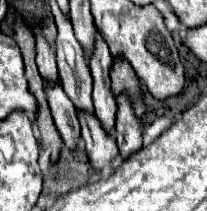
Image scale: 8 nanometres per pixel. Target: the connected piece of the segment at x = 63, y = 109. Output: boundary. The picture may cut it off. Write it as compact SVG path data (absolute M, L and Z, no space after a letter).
M43 80L43 86L45 86L47 104L51 108L51 116L55 120L55 126L57 126L65 146L77 148L81 134L79 134L79 120L77 120L77 110L73 108L73 102L69 100L69 96L65 96L59 82Z

